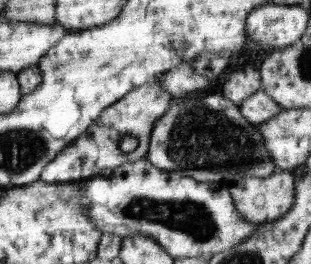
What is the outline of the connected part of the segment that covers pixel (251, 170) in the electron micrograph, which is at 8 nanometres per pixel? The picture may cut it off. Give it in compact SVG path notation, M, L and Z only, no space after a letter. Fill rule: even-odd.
M197 90L188 92L183 97L171 97L169 109L155 122L150 138L152 140L148 156L145 158L157 168L182 173L198 181L227 183L246 176L265 178L278 170L261 132L248 122L239 106L219 91Z

